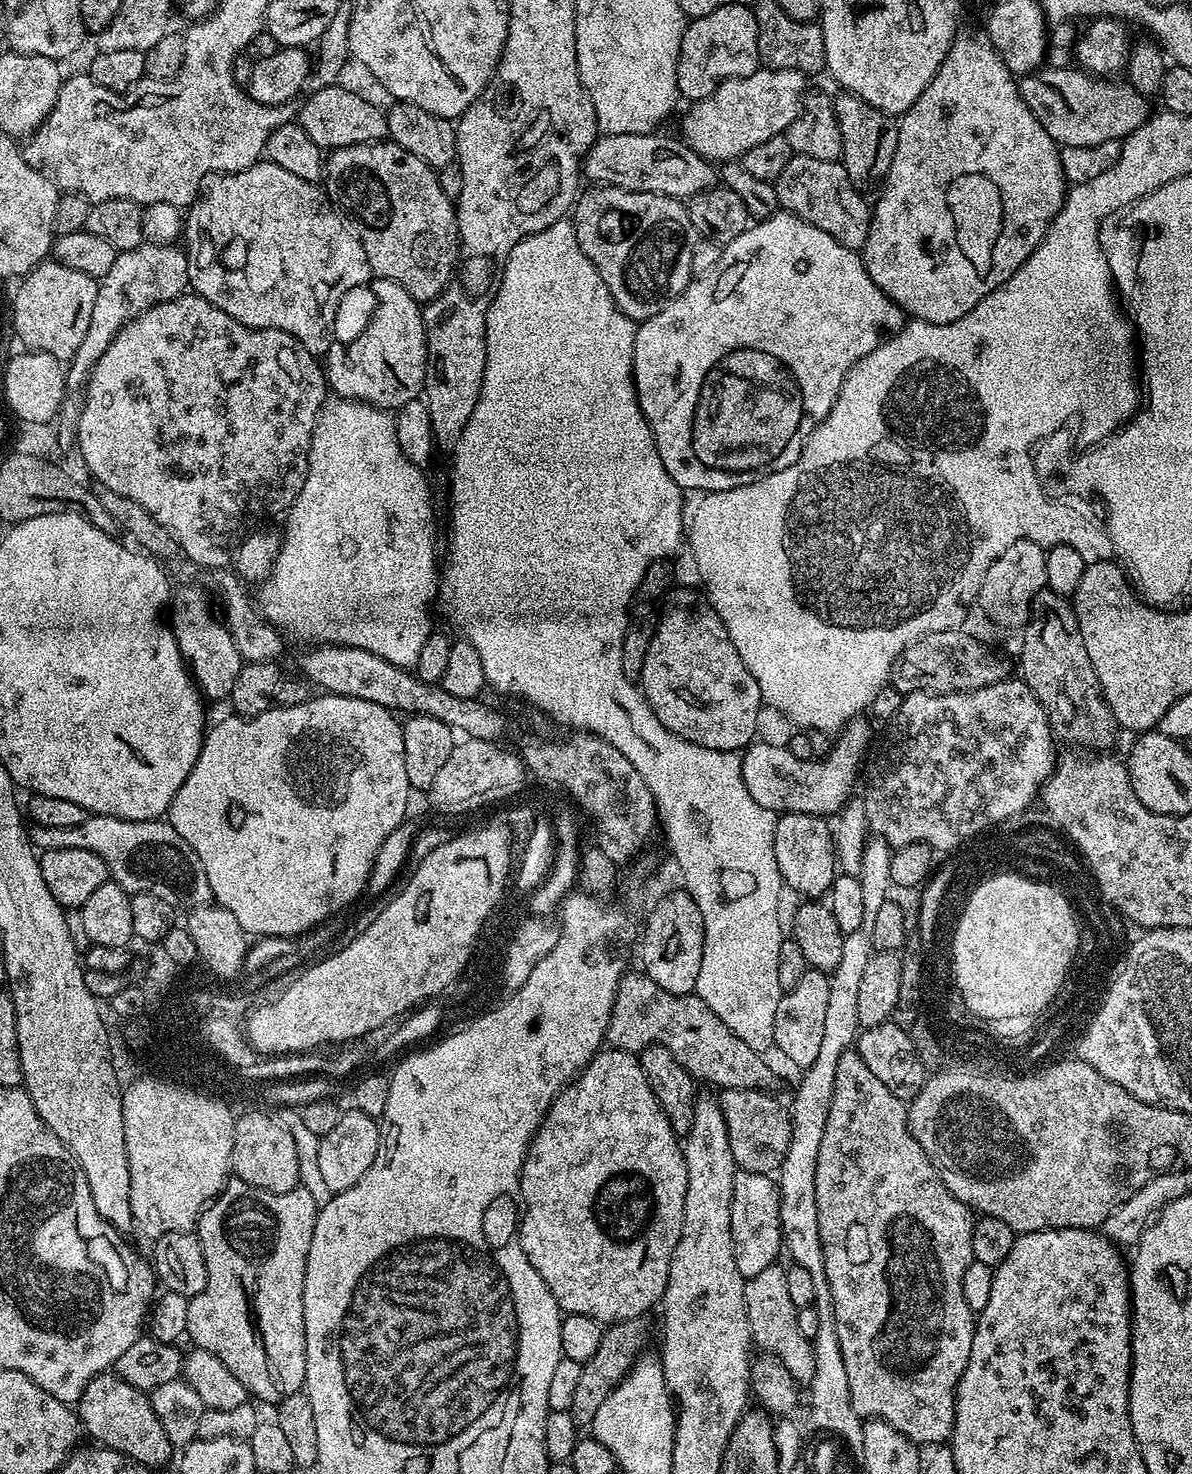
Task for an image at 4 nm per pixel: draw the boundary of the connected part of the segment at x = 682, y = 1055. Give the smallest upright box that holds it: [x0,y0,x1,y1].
[605,971,776,1090]

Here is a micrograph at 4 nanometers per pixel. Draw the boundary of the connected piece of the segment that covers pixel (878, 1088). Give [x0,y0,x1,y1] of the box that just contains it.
[814,1050,976,1446]

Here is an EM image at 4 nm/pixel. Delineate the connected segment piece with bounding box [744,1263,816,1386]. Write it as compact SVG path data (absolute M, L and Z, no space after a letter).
M779 1263L766 1266L762 1274L754 1274L754 1278L745 1280L744 1297L746 1298L746 1314L750 1322L752 1339L757 1349L769 1356L775 1356L790 1370L797 1385L811 1385L816 1370L812 1341L802 1336L798 1330L797 1309L790 1302L790 1293L786 1287L786 1271Z

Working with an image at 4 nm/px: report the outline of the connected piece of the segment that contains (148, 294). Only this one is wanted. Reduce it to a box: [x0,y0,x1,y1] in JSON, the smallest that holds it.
[66,244,189,389]

